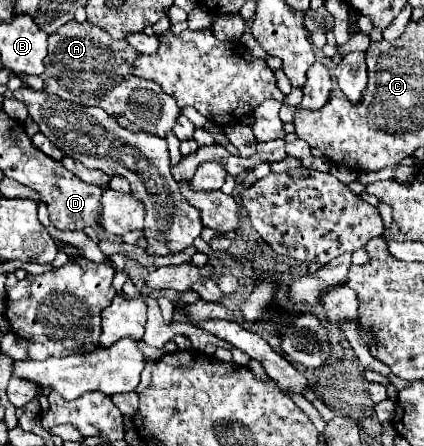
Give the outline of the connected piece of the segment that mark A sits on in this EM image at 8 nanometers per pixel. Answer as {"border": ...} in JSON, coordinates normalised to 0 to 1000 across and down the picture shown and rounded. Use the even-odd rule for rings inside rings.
{"border":[[[160,47],[127,78],[113,83],[113,123],[104,132],[104,204],[160,222],[184,235],[217,235],[245,244],[255,258],[307,294],[349,294],[387,307],[415,276],[425,249],[406,217],[396,217],[363,182],[335,182],[311,164],[311,146],[330,128],[302,92],[274,92],[245,65],[198,47]]]}

